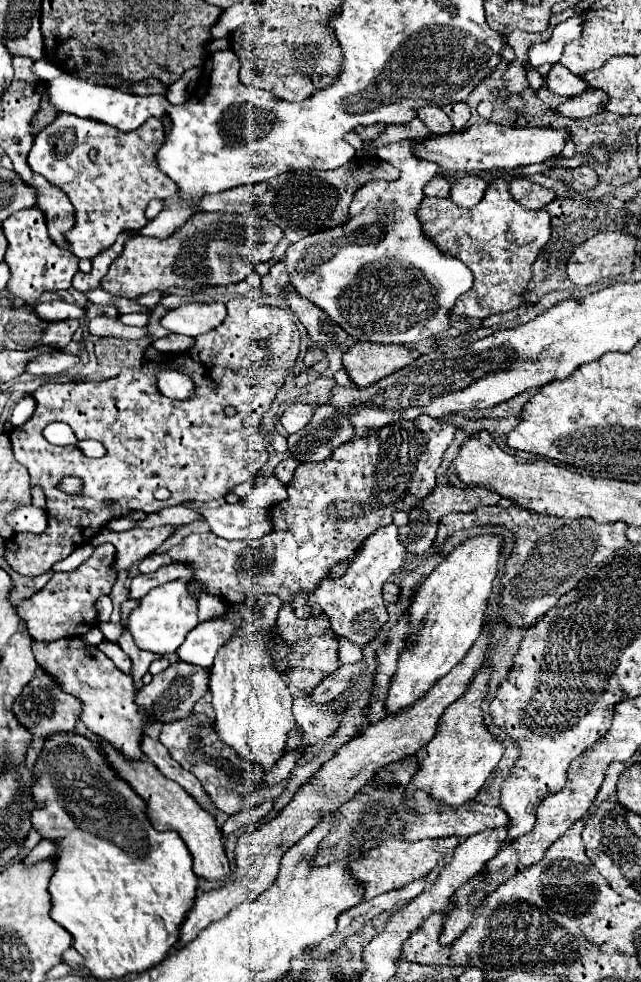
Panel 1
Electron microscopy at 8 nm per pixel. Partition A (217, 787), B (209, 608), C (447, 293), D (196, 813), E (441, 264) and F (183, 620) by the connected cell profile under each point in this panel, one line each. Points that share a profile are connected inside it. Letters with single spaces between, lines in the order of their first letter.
A
B
C E
D
F

